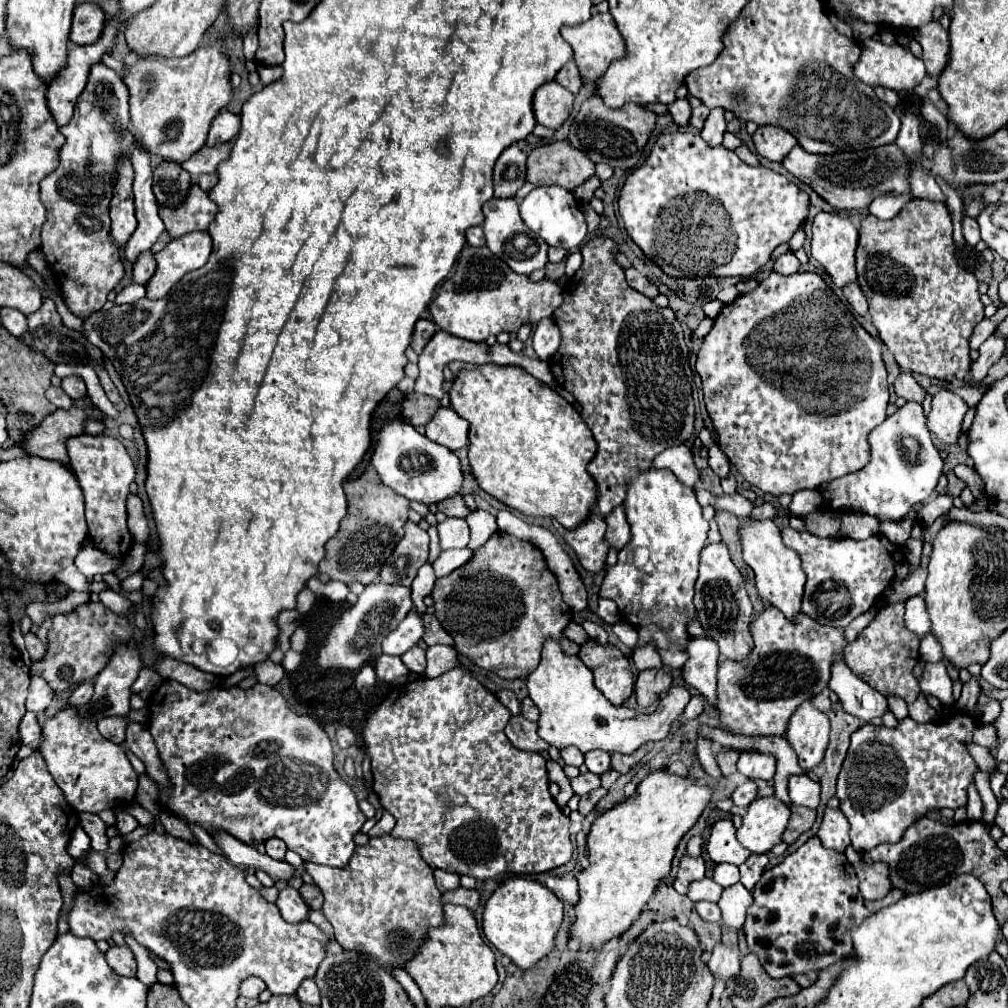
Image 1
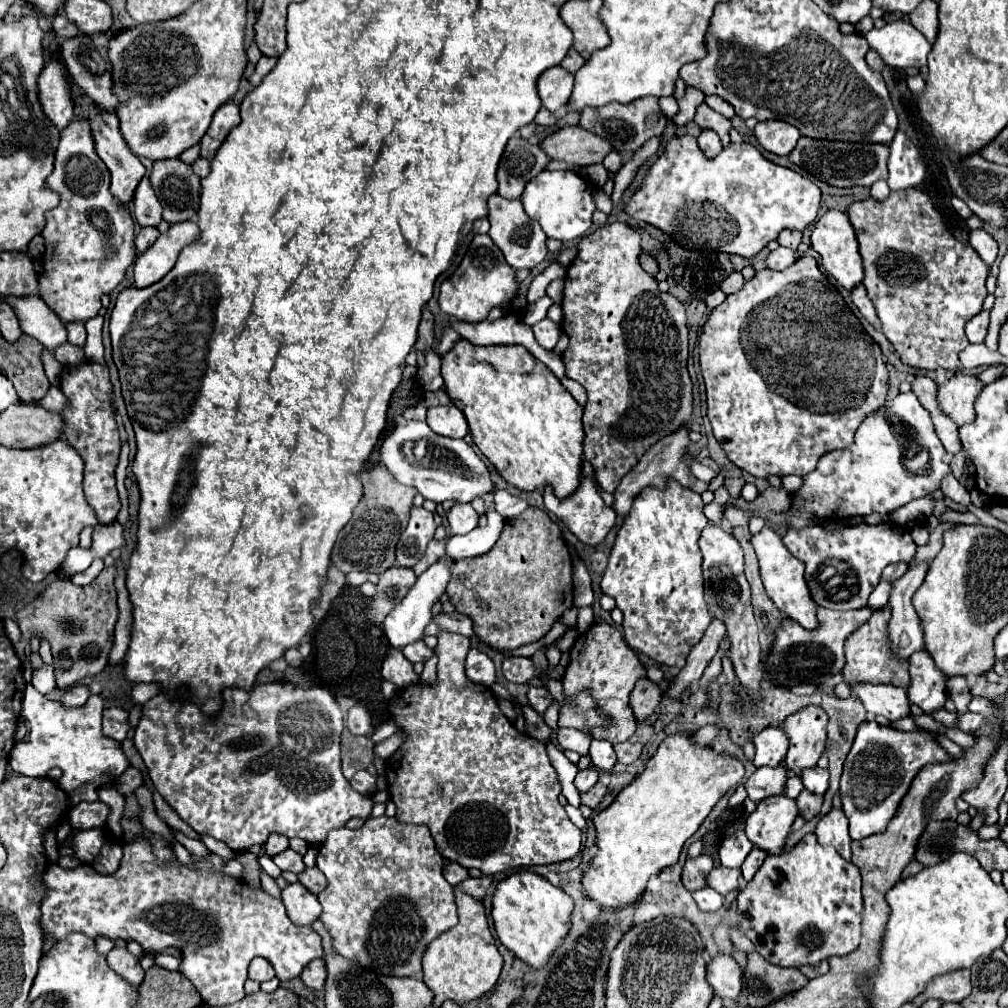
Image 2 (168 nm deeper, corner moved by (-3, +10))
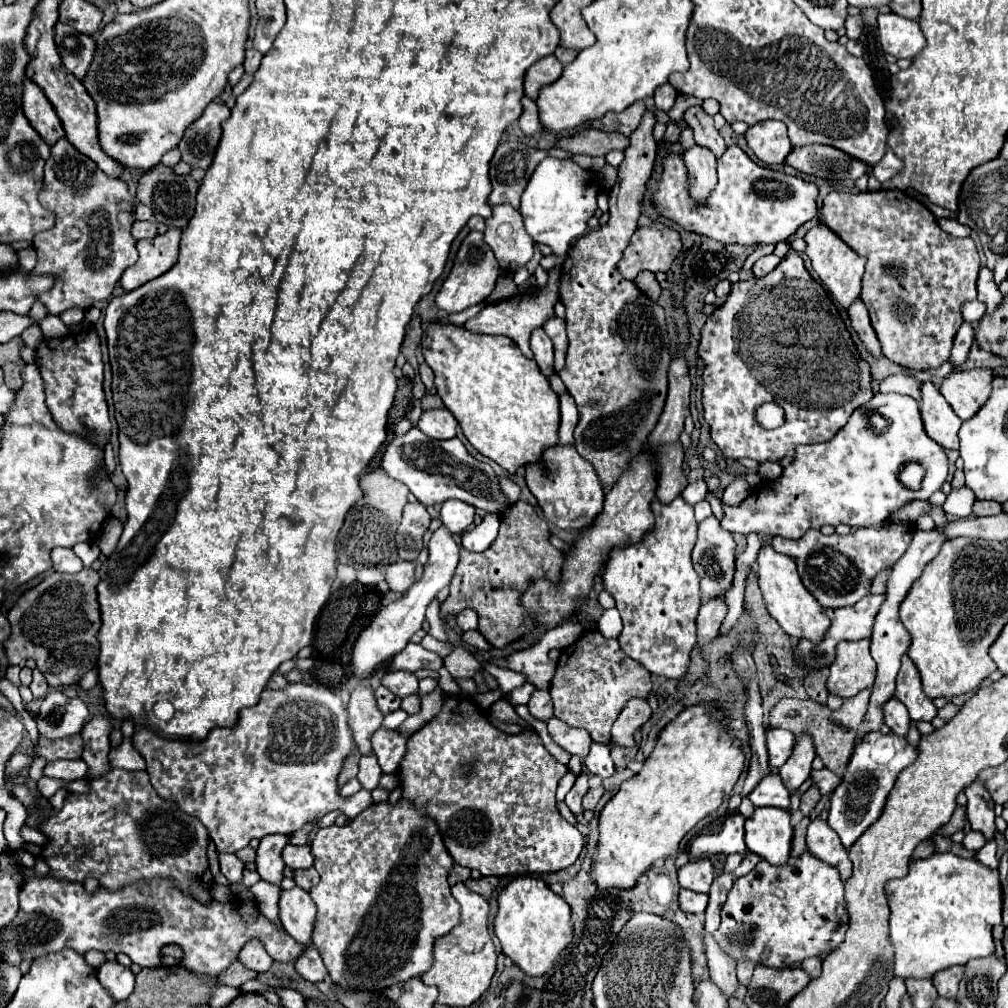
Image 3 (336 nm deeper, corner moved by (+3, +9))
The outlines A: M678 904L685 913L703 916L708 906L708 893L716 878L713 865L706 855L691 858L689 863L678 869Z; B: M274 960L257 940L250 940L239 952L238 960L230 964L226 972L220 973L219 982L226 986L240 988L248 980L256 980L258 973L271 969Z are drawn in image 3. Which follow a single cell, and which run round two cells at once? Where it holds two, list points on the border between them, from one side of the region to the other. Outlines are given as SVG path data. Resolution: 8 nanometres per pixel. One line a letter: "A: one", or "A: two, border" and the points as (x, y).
A: two, border (680, 888), (694, 891), (707, 894)
B: two, border (239, 958), (247, 967), (258, 972)

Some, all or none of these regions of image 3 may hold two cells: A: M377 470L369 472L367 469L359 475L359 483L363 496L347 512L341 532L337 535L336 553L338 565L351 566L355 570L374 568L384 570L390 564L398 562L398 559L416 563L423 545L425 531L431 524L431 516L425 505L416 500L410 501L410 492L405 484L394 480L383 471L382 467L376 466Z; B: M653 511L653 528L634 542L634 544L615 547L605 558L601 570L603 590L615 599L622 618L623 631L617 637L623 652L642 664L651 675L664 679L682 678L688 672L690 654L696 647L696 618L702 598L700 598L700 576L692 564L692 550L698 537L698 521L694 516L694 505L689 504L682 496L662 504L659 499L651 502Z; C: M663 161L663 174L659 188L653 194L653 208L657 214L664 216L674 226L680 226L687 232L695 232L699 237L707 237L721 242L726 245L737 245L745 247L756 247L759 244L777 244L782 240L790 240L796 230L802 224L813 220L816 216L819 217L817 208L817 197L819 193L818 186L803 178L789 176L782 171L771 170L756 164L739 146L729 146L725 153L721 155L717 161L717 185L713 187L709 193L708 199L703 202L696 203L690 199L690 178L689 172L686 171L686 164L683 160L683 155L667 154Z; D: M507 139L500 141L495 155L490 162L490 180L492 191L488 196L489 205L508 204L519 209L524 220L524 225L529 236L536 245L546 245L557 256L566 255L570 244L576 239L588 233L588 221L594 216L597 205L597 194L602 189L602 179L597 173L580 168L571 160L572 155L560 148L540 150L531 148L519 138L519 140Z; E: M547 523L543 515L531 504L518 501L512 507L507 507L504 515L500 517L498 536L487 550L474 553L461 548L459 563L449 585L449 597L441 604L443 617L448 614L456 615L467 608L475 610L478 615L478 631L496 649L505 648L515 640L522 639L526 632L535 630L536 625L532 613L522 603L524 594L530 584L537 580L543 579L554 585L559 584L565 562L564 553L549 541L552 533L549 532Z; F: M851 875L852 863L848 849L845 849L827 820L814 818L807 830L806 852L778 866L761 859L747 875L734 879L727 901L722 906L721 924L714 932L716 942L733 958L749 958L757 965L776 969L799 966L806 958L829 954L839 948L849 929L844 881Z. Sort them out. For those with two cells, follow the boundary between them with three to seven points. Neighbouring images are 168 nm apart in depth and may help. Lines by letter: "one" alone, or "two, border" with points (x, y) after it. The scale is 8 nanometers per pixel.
A: two, border (409, 500), (402, 508), (401, 518), (394, 534), (398, 558)
B: one
C: one
D: two, border (570, 159), (553, 156), (546, 157), (532, 171), (522, 190), (519, 208)
E: one
F: two, border (806, 851), (808, 850), (819, 859), (830, 863), (843, 881)

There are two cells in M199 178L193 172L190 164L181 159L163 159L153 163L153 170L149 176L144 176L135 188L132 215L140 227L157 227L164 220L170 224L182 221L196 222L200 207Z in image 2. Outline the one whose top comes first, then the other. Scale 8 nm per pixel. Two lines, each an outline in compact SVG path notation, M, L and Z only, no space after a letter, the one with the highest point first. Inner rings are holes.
M178 158L163 159L153 163L148 177L162 205L164 221L174 224L198 220L202 178L193 172L190 164Z
M144 176L135 188L132 215L141 228L157 227L163 220L162 205L153 192L148 176Z

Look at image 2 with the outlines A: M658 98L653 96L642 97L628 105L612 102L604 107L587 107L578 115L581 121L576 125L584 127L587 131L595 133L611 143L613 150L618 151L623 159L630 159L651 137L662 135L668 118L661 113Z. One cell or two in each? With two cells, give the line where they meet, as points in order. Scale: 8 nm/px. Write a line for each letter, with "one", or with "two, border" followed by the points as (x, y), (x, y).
A: one

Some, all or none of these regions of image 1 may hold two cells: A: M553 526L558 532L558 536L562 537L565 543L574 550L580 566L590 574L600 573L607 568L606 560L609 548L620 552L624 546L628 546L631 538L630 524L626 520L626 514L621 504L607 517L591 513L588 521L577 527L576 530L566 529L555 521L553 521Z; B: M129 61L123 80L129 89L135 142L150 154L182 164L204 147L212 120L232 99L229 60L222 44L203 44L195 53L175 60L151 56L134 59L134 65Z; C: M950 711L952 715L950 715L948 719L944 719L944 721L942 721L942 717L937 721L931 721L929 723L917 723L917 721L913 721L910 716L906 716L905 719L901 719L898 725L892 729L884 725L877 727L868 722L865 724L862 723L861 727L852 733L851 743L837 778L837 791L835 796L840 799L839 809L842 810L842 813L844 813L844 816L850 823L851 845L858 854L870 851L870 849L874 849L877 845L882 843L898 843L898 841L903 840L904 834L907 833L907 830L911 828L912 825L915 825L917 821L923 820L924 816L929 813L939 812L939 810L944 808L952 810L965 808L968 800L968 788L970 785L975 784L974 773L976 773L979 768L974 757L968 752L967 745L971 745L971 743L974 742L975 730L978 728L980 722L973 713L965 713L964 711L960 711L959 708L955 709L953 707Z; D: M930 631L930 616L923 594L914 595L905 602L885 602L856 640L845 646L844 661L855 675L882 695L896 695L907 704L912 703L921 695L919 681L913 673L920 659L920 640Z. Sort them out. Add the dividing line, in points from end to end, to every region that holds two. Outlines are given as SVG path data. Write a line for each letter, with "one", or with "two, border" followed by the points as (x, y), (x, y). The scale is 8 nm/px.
A: two, border (603, 517), (606, 525), (604, 539), (609, 547)
B: one
C: one
D: two, border (905, 602), (903, 621), (920, 638)

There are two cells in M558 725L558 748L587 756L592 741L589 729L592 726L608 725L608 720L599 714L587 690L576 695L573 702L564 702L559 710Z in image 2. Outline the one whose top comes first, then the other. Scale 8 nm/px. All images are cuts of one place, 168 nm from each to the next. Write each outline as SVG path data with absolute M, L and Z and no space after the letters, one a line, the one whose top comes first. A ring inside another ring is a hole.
M589 691L576 695L573 702L565 701L559 710L559 727L571 727L590 734L592 726L608 725L608 720L599 714Z
M557 727L556 739L560 750L576 751L581 756L589 754L592 741L590 734L571 727Z

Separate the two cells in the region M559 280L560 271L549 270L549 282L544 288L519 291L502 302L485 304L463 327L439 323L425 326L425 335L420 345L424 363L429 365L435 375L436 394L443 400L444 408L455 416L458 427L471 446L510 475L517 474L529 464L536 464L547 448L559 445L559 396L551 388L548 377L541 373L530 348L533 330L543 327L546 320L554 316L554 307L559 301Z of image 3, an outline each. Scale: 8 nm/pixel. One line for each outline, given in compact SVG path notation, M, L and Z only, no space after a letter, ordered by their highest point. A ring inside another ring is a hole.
M549 270L549 282L544 288L535 287L532 291L519 291L516 295L493 304L485 304L474 318L467 320L463 327L473 334L505 336L513 340L526 358L534 359L530 348L530 337L535 328L543 327L546 320L554 316L554 307L559 301L560 271Z
M432 323L425 326L420 348L424 363L429 365L435 375L436 394L443 400L444 408L455 416L458 427L477 452L513 475L521 468L540 461L547 448L559 445L559 396L551 388L548 377L541 373L535 359L526 358L513 340L505 336L473 334L464 327L451 324Z

